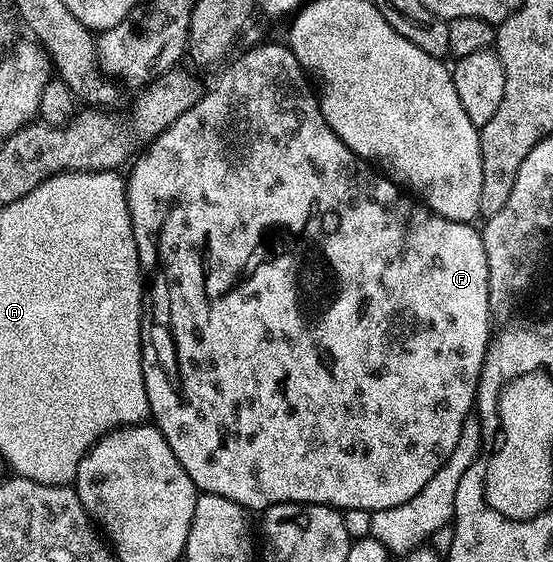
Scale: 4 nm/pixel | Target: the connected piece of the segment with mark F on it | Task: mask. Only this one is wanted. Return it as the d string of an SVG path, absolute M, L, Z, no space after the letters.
M282 43L282 44L262 44L262 45L260 45L260 46L259 46L259 48L254 48L254 49L252 49L252 50L251 50L251 52L246 52L246 53L244 53L244 54L243 54L243 56L242 56L242 57L240 57L240 58L239 58L239 60L238 60L238 61L236 61L236 62L235 62L235 64L234 64L234 65L232 65L232 66L231 66L231 68L230 68L230 69L228 69L228 70L227 70L227 72L226 72L226 73L224 73L224 74L223 74L223 76L222 76L222 81L220 81L220 82L219 82L219 84L218 84L218 85L216 85L216 86L215 86L215 88L214 88L214 89L212 89L212 90L211 90L211 92L210 92L210 93L208 93L208 94L207 94L207 96L206 96L206 93L205 93L205 95L203 95L203 96L202 96L202 97L201 97L201 98L199 98L199 99L197 99L197 100L196 100L196 101L195 101L195 103L194 103L194 105L193 105L193 106L192 106L192 107L191 107L191 108L189 108L189 109L188 109L188 110L187 110L187 112L185 112L185 113L184 113L184 114L180 114L180 118L176 118L176 122L172 122L172 126L168 126L168 127L167 127L167 128L166 128L166 129L165 129L165 130L163 130L163 132L161 132L161 134L160 134L160 135L158 135L158 136L156 136L156 137L154 137L154 139L153 139L153 140L151 140L151 141L150 141L150 142L149 142L149 144L148 144L148 147L147 147L147 148L146 148L146 149L148 149L148 150L147 150L147 152L146 152L146 153L144 153L144 154L143 154L143 156L142 156L142 157L140 157L140 158L139 158L139 160L138 160L138 161L136 161L136 160L137 160L137 159L135 159L135 160L134 160L134 161L133 161L133 164L134 164L134 163L135 163L135 164L134 164L134 169L132 169L132 170L131 170L131 172L130 172L130 176L129 176L129 175L127 175L127 176L126 176L126 177L125 177L125 181L126 181L126 201L127 201L127 202L128 202L128 210L129 210L129 211L130 211L130 217L131 217L131 218L132 218L132 224L133 224L133 230L134 230L134 237L135 237L135 238L136 238L136 246L137 246L137 247L138 247L138 261L139 261L139 262L140 262L140 263L141 263L141 264L142 264L142 271L143 271L143 273L145 273L145 275L146 275L146 276L147 276L147 277L148 277L148 287L147 287L147 288L146 288L146 289L145 289L145 292L144 292L144 323L143 323L143 326L142 326L142 369L143 369L143 370L144 370L144 386L145 386L145 387L146 387L146 389L147 389L147 390L148 390L148 406L149 406L149 407L150 407L150 416L151 416L151 417L152 417L152 420L153 420L153 423L154 423L154 424L155 424L155 425L156 425L156 426L157 426L157 427L158 427L158 429L160 429L160 430L161 430L161 432L162 432L162 433L163 433L163 434L164 434L164 438L165 438L165 439L166 439L166 441L167 441L167 442L168 442L168 446L172 446L172 454L176 454L176 458L177 458L177 459L178 459L178 461L179 461L179 462L180 462L180 466L184 466L184 470L185 470L185 471L186 471L186 473L187 473L187 474L188 474L188 478L192 478L192 482L193 482L193 483L194 483L194 485L195 485L195 486L197 486L197 487L198 487L198 491L199 491L199 493L202 493L202 494L216 494L216 495L217 495L217 496L219 496L219 497L220 497L220 498L228 498L228 499L229 499L229 500L231 500L231 501L232 501L232 502L236 502L236 503L237 503L237 504L238 504L238 505L239 505L239 506L240 506L240 507L241 507L241 508L244 508L244 509L247 509L247 510L253 510L253 508L258 508L258 509L257 509L257 510L265 510L265 509L267 509L267 508L270 508L270 507L271 507L271 506L273 506L273 504L328 504L328 505L330 505L330 507L331 507L331 508L336 508L336 509L339 509L339 510L345 510L345 509L348 509L348 508L359 508L359 509L360 509L360 510L368 510L368 511L369 511L369 512L371 512L371 513L372 513L372 514L373 514L373 513L375 513L375 512L382 512L382 511L384 511L384 510L385 510L385 508L395 508L395 507L396 507L396 506L400 506L400 505L401 505L401 504L406 504L406 503L407 503L407 502L409 502L409 501L410 501L410 500L411 500L411 499L412 499L412 498L416 498L416 494L420 494L420 490L424 490L424 486L428 486L428 482L429 482L429 481L430 481L430 480L431 480L431 479L432 479L432 477L434 477L434 475L436 475L436 474L437 474L437 473L438 473L438 471L439 471L439 470L440 470L440 466L444 466L444 462L445 462L445 461L446 461L446 459L448 459L448 457L450 457L450 455L451 455L451 454L452 454L452 450L456 450L456 442L460 442L460 430L461 430L461 429L462 429L462 427L463 427L463 426L464 426L464 422L465 422L465 421L466 421L466 420L467 420L467 418L469 418L469 417L470 417L470 416L471 416L471 415L472 415L472 413L473 413L473 412L474 412L474 411L475 411L475 408L476 408L476 401L477 401L477 398L478 398L478 379L479 379L479 378L480 378L480 374L481 374L481 373L482 373L482 367L484 367L484 365L485 365L485 364L486 364L486 353L487 353L487 352L489 352L489 350L490 350L490 345L491 345L491 343L492 343L492 331L491 331L491 332L490 332L490 312L491 312L491 313L492 313L492 305L491 305L491 302L490 302L490 278L489 278L489 276L488 276L488 254L487 254L487 253L486 253L486 251L485 251L485 250L484 250L484 242L483 242L483 241L482 241L482 234L481 234L481 231L479 231L479 229L478 229L478 228L477 228L477 227L475 227L475 228L473 228L473 227L474 227L474 226L475 226L475 225L474 225L474 224L473 224L473 223L470 223L470 222L467 222L467 221L465 221L465 220L446 220L446 219L445 219L445 218L443 218L443 217L442 217L442 216L441 216L441 215L440 215L440 214L436 214L436 213L435 213L435 212L434 212L434 211L432 211L432 210L431 210L431 208L427 208L427 207L426 207L426 205L425 205L425 204L423 204L423 203L421 203L421 202L419 202L419 201L418 201L418 200L417 200L417 199L415 199L415 197L414 197L414 196L413 196L413 195L410 195L410 194L407 194L407 193L406 193L406 192L405 192L405 191L403 191L403 189L402 189L402 188L401 188L401 187L399 187L399 185L397 185L397 184L395 184L395 183L394 183L394 181L393 181L393 180L391 180L391 179L390 179L390 177L389 177L389 176L387 176L387 175L385 175L385 174L383 174L383 173L382 173L382 172L381 172L381 171L378 171L378 172L379 172L379 173L378 173L378 172L373 172L373 170L372 170L372 169L370 169L370 168L373 168L373 167L371 167L371 165L370 165L370 164L369 164L369 163L367 163L367 161L364 161L364 160L361 160L361 158L360 158L360 157L359 157L359 156L357 156L357 155L356 155L356 153L355 153L355 152L354 152L354 151L353 151L353 150L351 150L351 149L350 149L350 148L349 148L349 147L348 147L348 146L344 146L344 142L343 142L343 141L342 141L342 139L341 139L341 138L339 138L339 136L337 136L337 134L336 134L336 133L334 133L334 131L333 131L333 130L332 130L332 126L328 126L328 122L327 122L327 121L326 121L326 119L325 119L325 118L324 118L324 114L323 114L323 113L322 113L322 106L321 106L321 103L320 103L320 100L319 100L319 97L318 97L318 96L317 96L317 95L316 95L316 92L315 92L315 89L314 89L314 92L313 92L313 90L312 90L312 89L310 89L310 84L309 84L309 82L310 82L310 83L311 83L311 81L310 81L310 80L309 80L309 79L308 79L308 76L307 76L307 73L306 73L306 72L305 72L305 71L304 71L304 69L303 69L303 66L302 66L302 63L301 63L301 62L300 62L300 61L298 61L298 60L297 60L297 59L296 59L296 58L295 58L295 57L294 57L294 53L293 53L293 52L291 52L291 51L290 51L290 49L289 49L289 47L287 47L287 45L286 45L286 44L285 44L285 43Z

